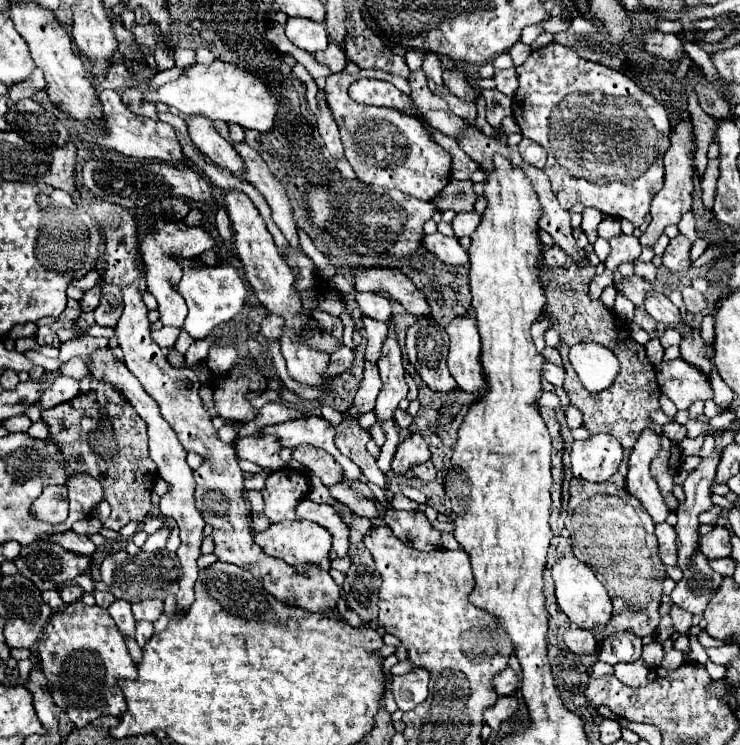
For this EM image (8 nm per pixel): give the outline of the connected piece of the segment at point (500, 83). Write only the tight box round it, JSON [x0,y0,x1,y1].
[494,68,518,96]

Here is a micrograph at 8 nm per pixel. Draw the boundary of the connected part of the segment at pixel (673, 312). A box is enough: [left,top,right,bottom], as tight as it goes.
[644,294,680,326]

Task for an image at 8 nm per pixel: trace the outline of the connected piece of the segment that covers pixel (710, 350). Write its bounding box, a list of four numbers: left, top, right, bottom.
[680,318,714,378]

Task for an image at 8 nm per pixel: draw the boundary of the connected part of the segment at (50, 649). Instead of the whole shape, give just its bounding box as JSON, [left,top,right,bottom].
[38,600,138,728]

